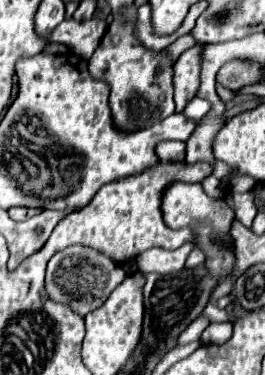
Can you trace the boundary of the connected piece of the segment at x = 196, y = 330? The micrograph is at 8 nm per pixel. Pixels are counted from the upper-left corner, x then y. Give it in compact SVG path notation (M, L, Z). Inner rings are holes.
M200 315L198 319L194 319L192 325L188 325L188 327L184 329L184 333L180 335L180 339L176 339L176 341L178 341L176 345L186 345L186 343L190 343L190 341L198 341L206 325L208 325L208 319L206 319L204 315Z

